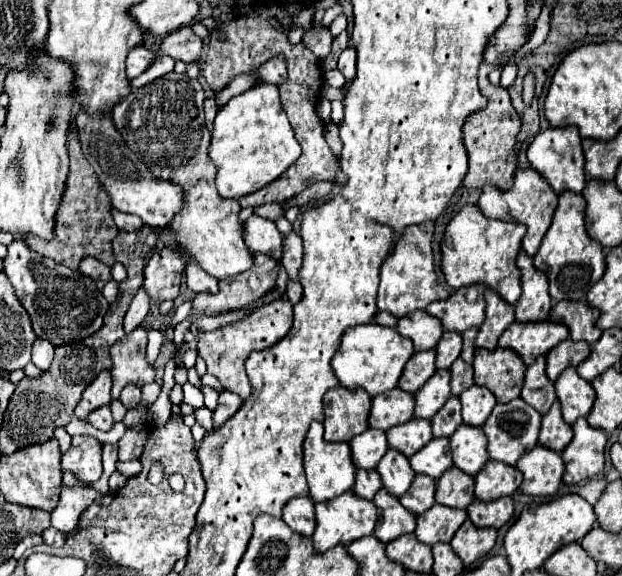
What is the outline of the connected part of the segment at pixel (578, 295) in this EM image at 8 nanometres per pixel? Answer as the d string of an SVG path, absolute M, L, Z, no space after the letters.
M563 192L555 210L551 228L543 236L539 252L533 256L533 266L543 270L549 280L549 294L555 302L559 300L585 300L585 292L603 276L605 256L603 248L585 232L585 200L581 194Z

